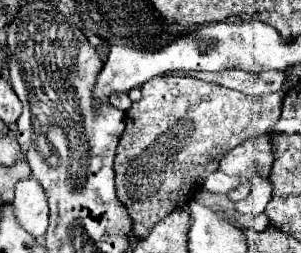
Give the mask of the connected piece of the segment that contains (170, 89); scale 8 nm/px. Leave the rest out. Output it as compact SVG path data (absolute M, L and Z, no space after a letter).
M160 75L146 81L142 99L126 111L126 129L114 163L116 191L134 219L136 237L146 237L162 217L186 205L228 151L266 135L280 119L284 97L284 91L244 95L210 81L180 75Z

